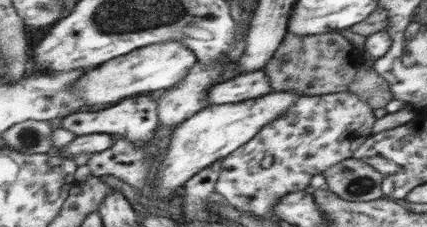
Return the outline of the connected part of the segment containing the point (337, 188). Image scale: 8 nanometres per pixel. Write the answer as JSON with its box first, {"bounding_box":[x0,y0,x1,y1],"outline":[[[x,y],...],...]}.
{"bounding_box":[322,157,384,202],"outline":[[[354,157],[345,159],[344,162],[330,166],[322,174],[328,189],[332,190],[337,196],[341,196],[342,199],[350,200],[351,202],[367,202],[384,197],[384,191],[381,189],[384,176],[377,168],[370,166],[369,163],[362,159]]]}

